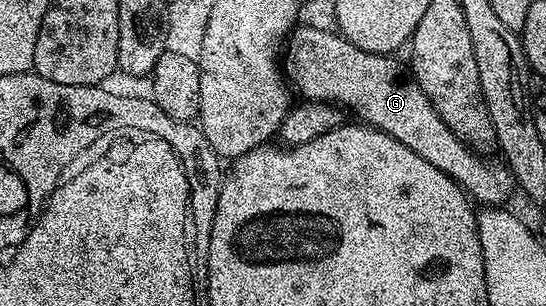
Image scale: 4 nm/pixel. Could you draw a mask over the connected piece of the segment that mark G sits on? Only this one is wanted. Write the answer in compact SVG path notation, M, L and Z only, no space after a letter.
M303 25L292 29L287 37L282 68L291 87L300 91L305 101L321 100L352 111L357 121L396 138L402 146L410 146L414 154L422 154L430 166L438 166L459 184L477 205L507 205L512 188L514 192L514 177L508 165L499 159L488 160L492 158L458 139L454 130L442 122L438 110L434 110L430 98L416 85L405 65L403 68L396 59L392 54L362 50L333 31Z

